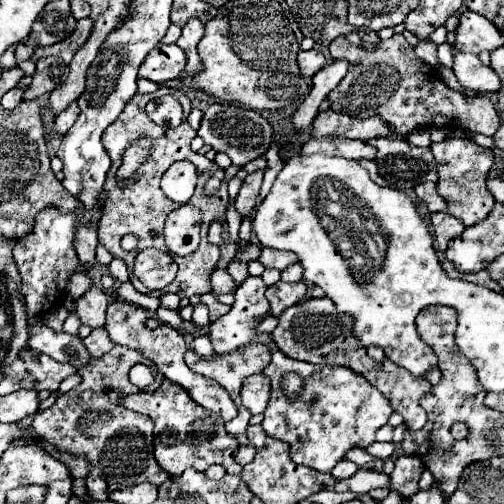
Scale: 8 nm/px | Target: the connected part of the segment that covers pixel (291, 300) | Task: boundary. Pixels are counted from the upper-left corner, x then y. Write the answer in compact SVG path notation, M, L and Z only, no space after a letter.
M276 282L274 286L270 286L266 290L266 298L270 302L270 308L274 312L274 316L280 316L286 308L298 304L304 300L308 288L304 282L294 282L294 284L288 284L288 282Z

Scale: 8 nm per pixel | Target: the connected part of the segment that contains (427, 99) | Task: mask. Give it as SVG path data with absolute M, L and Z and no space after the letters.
M394 34L390 40L380 40L374 50L352 46L344 36L340 36L328 46L328 50L334 60L348 62L346 76L328 94L328 102L334 112L362 120L378 116L400 136L408 136L420 126L448 126L450 122L454 128L466 128L486 136L492 136L500 128L502 120L488 96L476 94L468 98L448 88L436 68L430 68L416 58L414 48L402 34Z

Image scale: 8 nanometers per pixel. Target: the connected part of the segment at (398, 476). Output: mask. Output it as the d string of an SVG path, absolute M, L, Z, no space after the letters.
M400 456L396 460L396 468L390 474L392 490L398 490L404 498L410 498L418 490L418 480L424 472L424 464L418 456Z

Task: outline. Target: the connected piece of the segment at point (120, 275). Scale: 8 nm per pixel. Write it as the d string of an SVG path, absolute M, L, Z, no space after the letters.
M114 258L110 262L110 274L120 282L128 282L128 266L120 258Z

